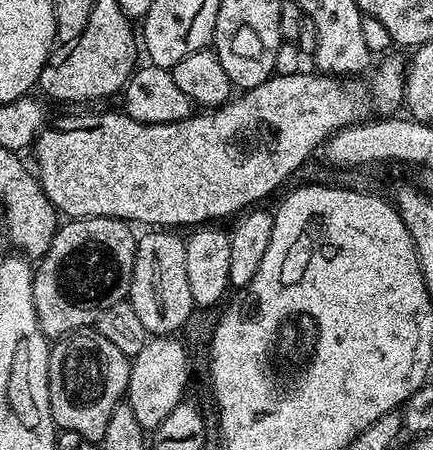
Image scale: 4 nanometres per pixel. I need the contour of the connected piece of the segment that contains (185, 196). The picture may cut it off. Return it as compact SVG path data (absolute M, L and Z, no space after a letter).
M386 59L382 64L378 67L378 72L374 75L374 80L370 83L370 96L362 95L358 90L355 89L354 86L351 85L351 80L348 80L344 77L335 77L333 75L327 75L325 73L313 73L314 75L306 75L307 73L299 73L296 75L276 75L273 74L269 79L265 79L263 83L260 85L256 85L255 87L247 87L245 90L241 92L242 95L237 99L237 97L231 98L229 101L213 108L207 110L205 113L194 113L191 114L188 119L181 119L180 121L176 121L175 123L141 123L140 121L136 121L132 117L128 117L121 110L118 111L102 111L99 115L66 115L63 117L59 123L51 122L49 125L43 127L41 135L38 136L37 139L34 140L32 144L32 152L34 151L34 159L38 162L38 171L36 170L36 178L39 183L42 184L42 191L45 195L50 199L50 203L54 206L56 210L58 210L63 216L69 217L70 219L90 219L91 217L108 217L109 219L124 219L129 221L131 224L137 225L137 223L150 223L151 228L154 229L182 229L178 227L186 227L189 228L191 225L206 225L211 221L218 221L214 219L222 219L225 215L234 215L237 216L239 213L245 212L247 209L253 208L255 205L261 204L258 203L261 199L266 199L270 194L273 193L274 190L277 189L278 186L281 185L282 182L285 181L286 178L289 177L293 171L298 171L302 166L306 163L306 158L309 157L310 154L317 152L319 147L326 142L327 139L330 138L334 132L339 131L340 129L344 129L345 127L351 127L354 123L361 123L363 121L369 120L371 116L375 114L374 111L374 103L379 107L379 112L382 113L394 113L397 107L400 107L400 104L403 102L404 96L406 94L406 67L404 66L403 60L402 63L398 59Z

